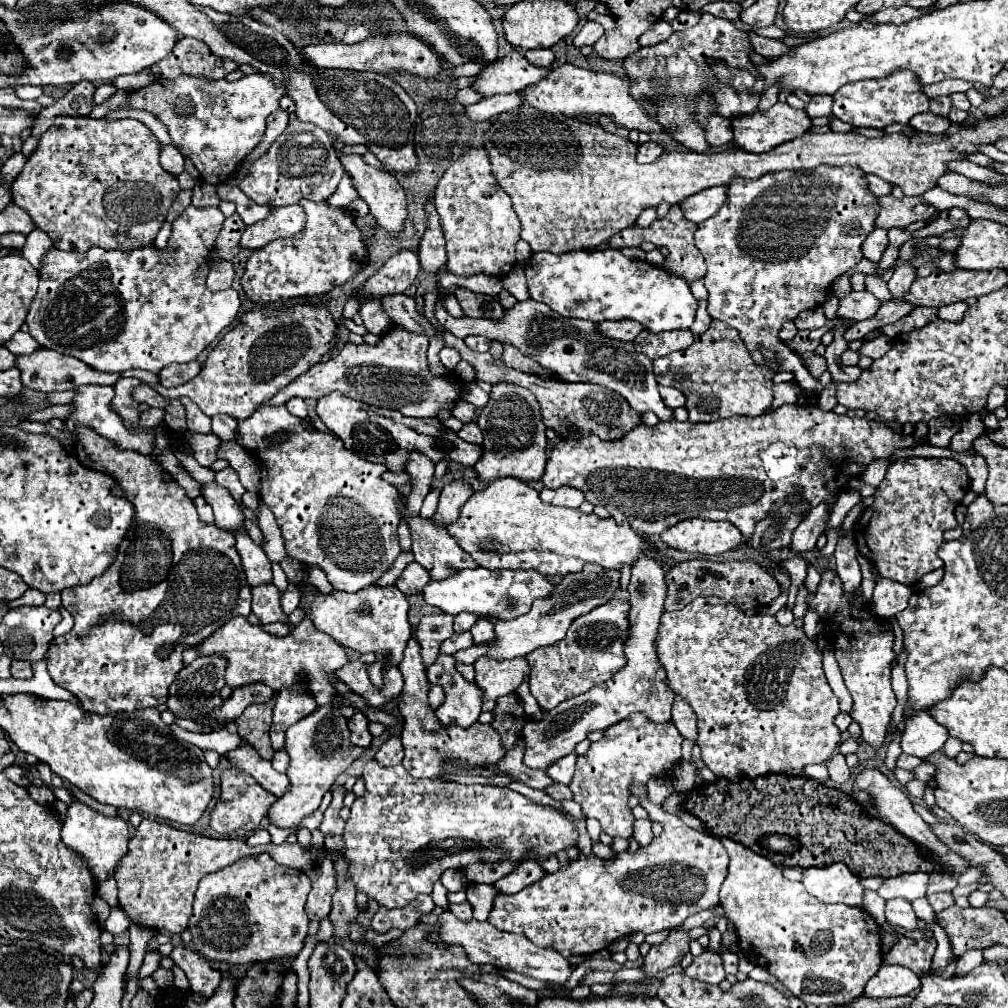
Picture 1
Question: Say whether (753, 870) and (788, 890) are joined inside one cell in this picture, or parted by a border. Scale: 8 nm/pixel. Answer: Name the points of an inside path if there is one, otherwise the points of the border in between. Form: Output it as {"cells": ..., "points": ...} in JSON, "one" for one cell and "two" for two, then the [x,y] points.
{"cells":"one","points":[[769,881]]}

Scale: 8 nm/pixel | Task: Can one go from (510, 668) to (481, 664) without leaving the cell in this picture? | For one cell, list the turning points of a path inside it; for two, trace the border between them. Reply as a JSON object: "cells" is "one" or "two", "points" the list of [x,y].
{"cells":"one","points":[[495,667]]}

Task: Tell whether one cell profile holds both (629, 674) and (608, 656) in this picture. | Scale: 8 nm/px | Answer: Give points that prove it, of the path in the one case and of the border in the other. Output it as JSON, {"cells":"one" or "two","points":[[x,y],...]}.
{"cells":"two","points":[[573,698],[609,681],[613,674],[618,672],[627,662],[624,649],[629,639],[629,612],[631,607]]}

